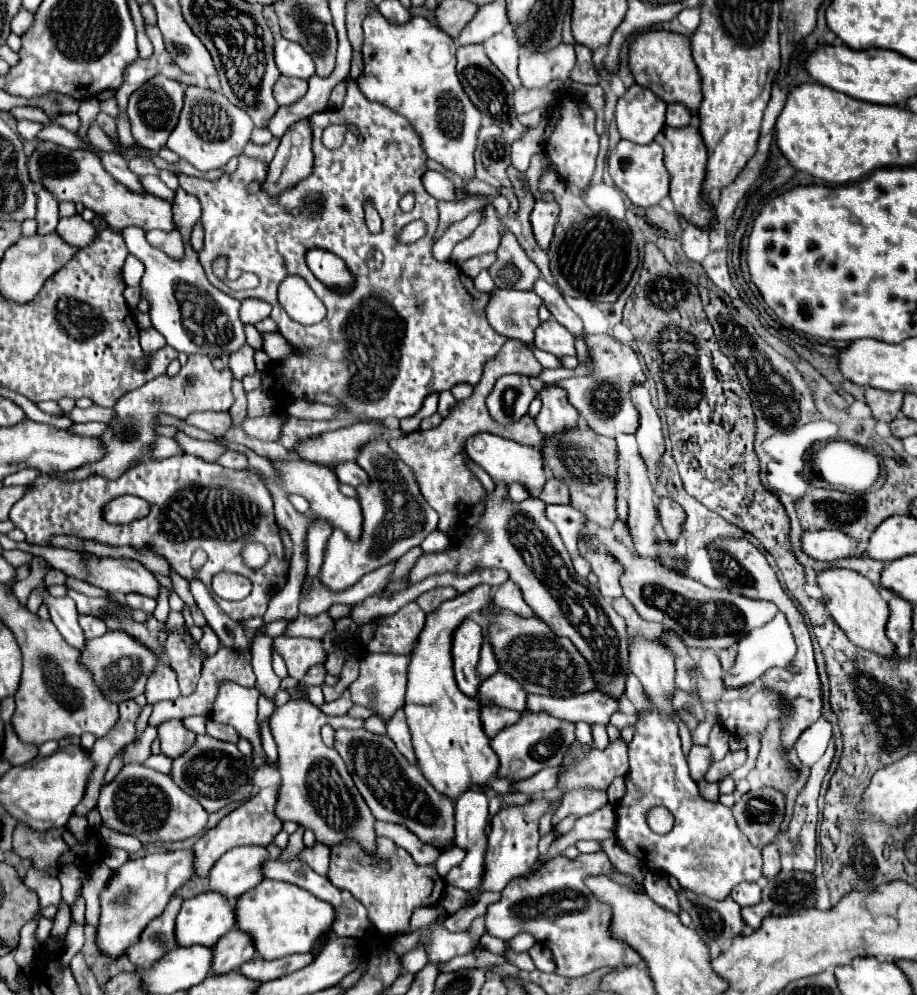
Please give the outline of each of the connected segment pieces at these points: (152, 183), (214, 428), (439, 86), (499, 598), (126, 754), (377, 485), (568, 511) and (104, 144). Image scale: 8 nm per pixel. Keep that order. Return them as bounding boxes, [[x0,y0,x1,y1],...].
[[143,176,175,202],[185,412,232,437],[357,8,483,182],[493,580,533,616],[123,726,157,764],[319,440,439,592],[545,504,585,553],[87,122,115,152]]

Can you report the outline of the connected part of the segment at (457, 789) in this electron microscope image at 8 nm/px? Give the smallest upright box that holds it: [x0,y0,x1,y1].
[405,586,499,800]

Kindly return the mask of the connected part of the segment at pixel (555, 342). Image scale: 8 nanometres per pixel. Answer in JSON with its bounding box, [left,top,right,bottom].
[533,318,575,358]

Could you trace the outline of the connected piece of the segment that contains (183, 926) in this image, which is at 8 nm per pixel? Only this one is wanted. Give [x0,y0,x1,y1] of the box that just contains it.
[175,892,235,948]

